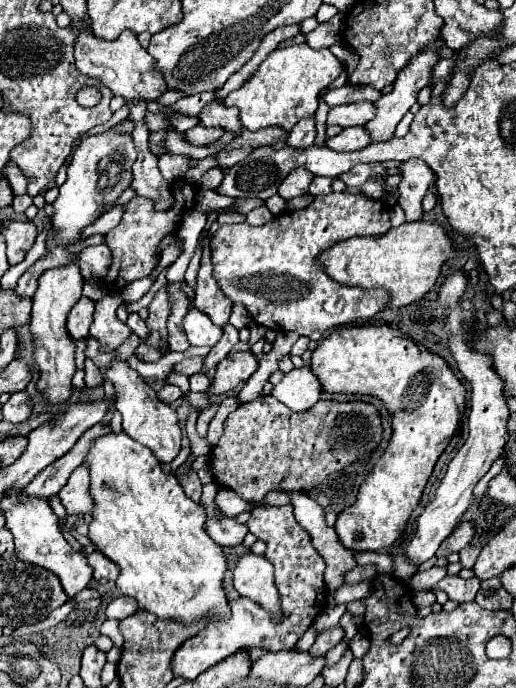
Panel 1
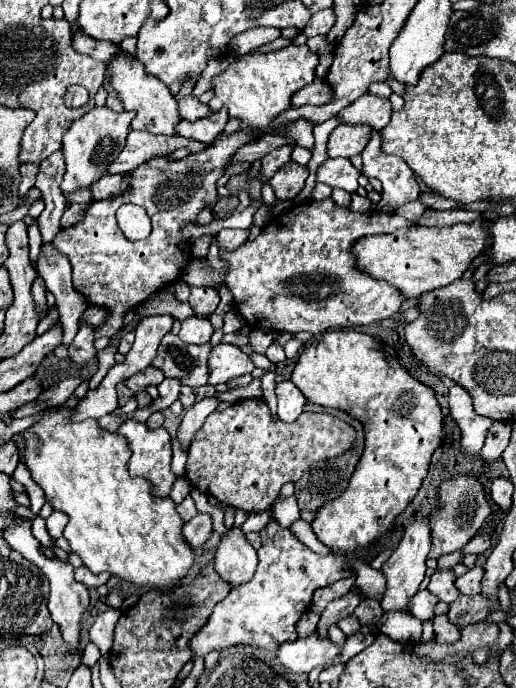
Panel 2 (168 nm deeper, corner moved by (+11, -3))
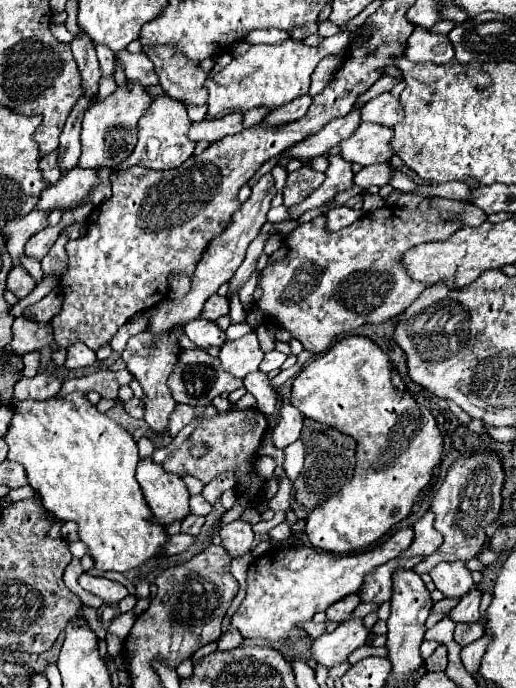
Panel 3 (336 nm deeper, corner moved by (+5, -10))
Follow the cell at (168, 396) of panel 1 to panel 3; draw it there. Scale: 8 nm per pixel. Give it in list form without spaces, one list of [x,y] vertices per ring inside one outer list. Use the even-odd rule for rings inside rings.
[[[131,398],[131,400],[125,400],[123,402],[123,408],[125,408],[125,412],[131,416],[131,418],[143,418],[143,404],[141,404],[141,400],[139,398]]]

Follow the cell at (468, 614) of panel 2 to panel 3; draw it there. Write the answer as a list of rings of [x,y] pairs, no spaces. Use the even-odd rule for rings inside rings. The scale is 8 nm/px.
[[[477,622],[477,624],[457,624],[455,626],[455,634],[453,634],[453,638],[455,638],[455,642],[463,648],[463,646],[467,646],[467,644],[471,644],[471,642],[475,642],[475,640],[479,640],[483,636],[483,626],[481,626],[481,622]]]

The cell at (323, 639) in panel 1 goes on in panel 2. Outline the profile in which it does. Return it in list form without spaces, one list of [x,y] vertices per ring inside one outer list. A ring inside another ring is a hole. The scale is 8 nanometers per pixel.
[[[349,593],[349,595],[343,595],[341,599],[329,603],[329,607],[321,613],[321,621],[317,625],[317,635],[319,637],[327,637],[327,631],[331,625],[337,625],[339,619],[347,617],[353,613],[353,609],[359,605],[361,597],[355,595],[355,593]]]

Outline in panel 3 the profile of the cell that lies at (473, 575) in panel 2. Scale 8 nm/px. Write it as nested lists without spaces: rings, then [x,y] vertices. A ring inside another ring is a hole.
[[[469,590],[463,598],[461,598],[461,602],[449,612],[449,618],[453,620],[453,622],[469,622],[469,624],[473,624],[473,622],[479,622],[481,620],[481,612],[479,612],[479,604],[481,604],[481,590]]]

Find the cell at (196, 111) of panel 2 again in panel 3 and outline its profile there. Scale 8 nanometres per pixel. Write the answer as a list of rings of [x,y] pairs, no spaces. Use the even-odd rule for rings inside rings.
[[[163,44],[145,46],[143,52],[155,64],[155,72],[169,98],[183,98],[193,106],[203,106],[207,102],[207,74],[199,68],[199,62],[193,62],[179,50]]]

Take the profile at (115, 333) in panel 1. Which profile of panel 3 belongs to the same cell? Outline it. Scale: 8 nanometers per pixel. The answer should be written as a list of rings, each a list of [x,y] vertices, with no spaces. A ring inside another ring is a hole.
[[[73,342],[67,348],[67,360],[65,360],[65,368],[75,370],[75,368],[83,368],[83,366],[93,366],[95,364],[95,352],[91,348],[87,348],[81,342]]]

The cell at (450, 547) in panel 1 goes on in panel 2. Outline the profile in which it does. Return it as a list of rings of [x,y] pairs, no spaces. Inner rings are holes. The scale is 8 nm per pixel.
[[[455,475],[453,479],[443,481],[439,489],[439,507],[433,513],[433,525],[431,525],[433,527],[433,547],[429,551],[429,557],[439,559],[441,555],[461,549],[469,539],[477,535],[479,527],[483,525],[489,513],[491,513],[491,507],[477,479],[467,477],[467,475]]]

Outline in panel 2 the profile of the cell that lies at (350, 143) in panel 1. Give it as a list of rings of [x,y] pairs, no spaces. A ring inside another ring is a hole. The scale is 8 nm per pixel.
[[[337,125],[327,141],[329,157],[351,157],[365,149],[369,143],[371,127],[365,125]]]

